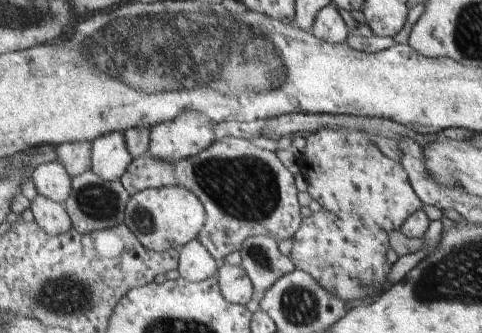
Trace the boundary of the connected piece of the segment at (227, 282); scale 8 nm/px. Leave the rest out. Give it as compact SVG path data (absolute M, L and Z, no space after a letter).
M229 262L219 264L215 276L219 280L225 299L231 303L244 305L258 297L254 283L242 265L238 266Z

